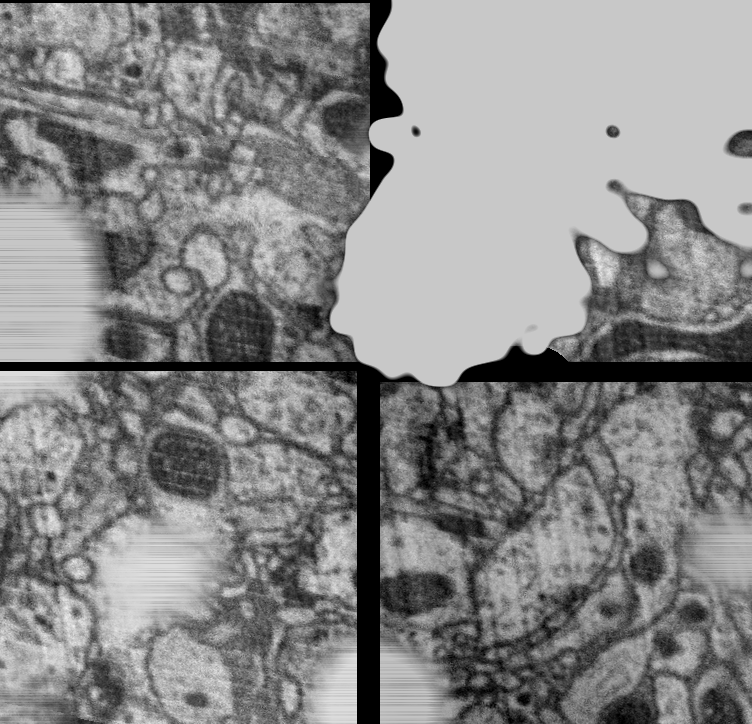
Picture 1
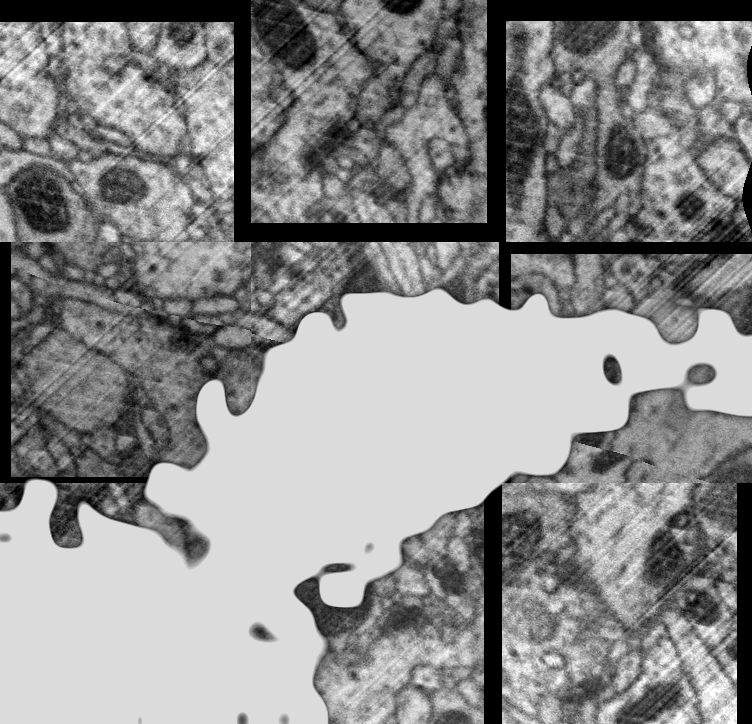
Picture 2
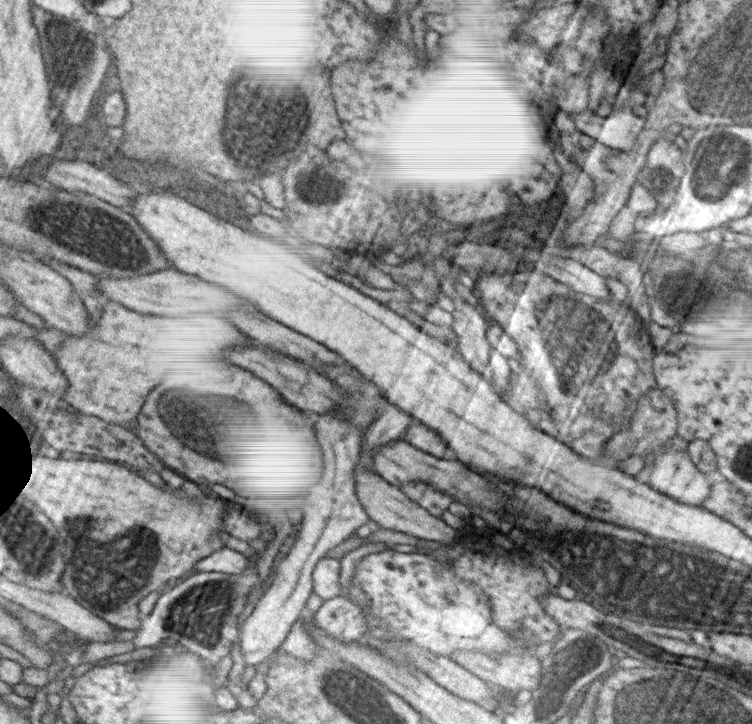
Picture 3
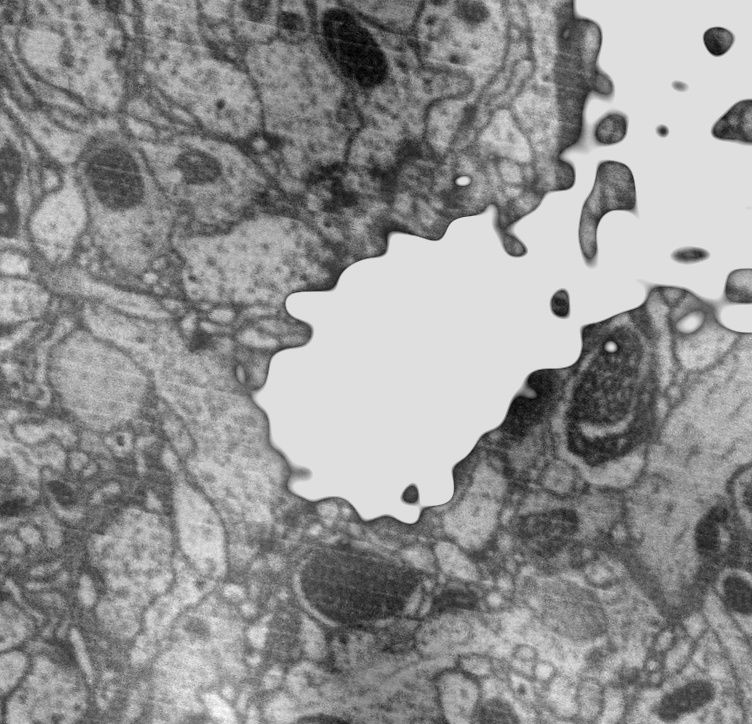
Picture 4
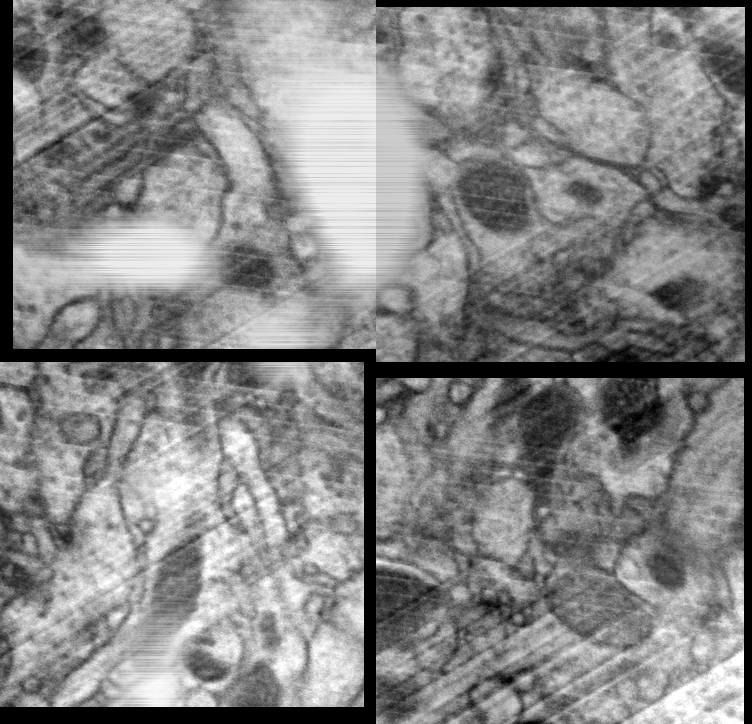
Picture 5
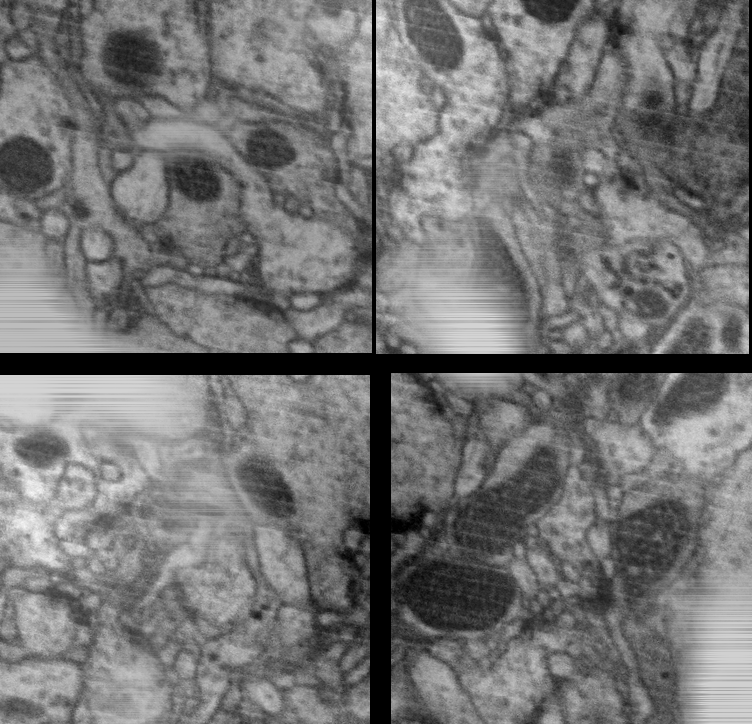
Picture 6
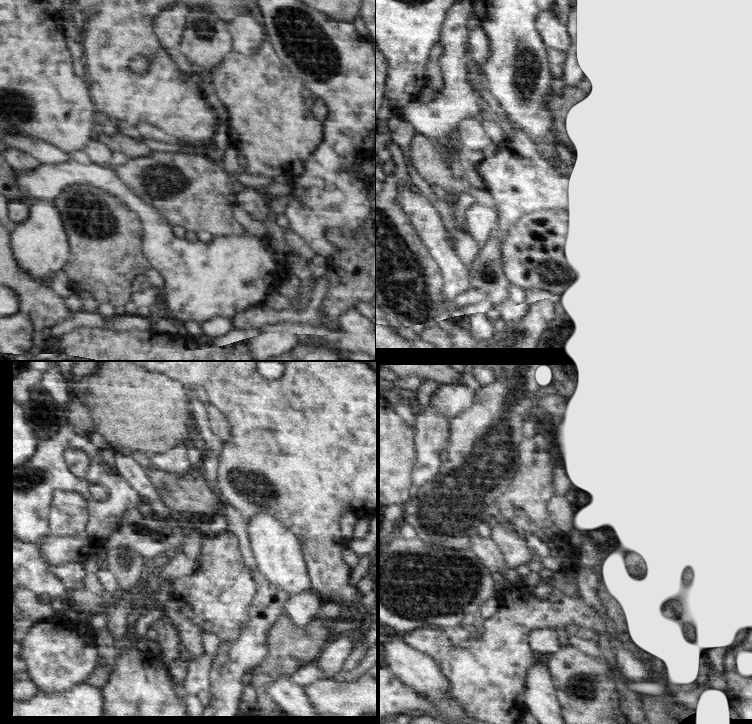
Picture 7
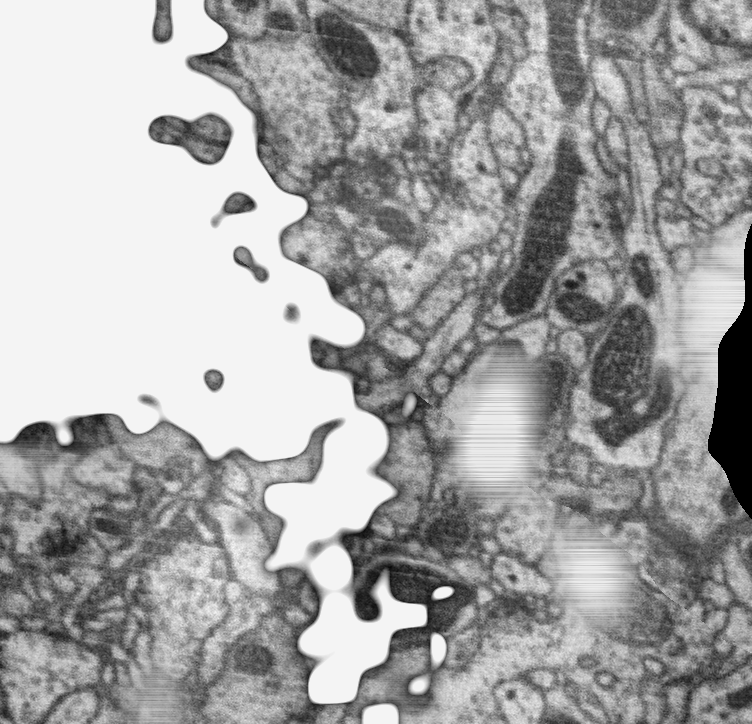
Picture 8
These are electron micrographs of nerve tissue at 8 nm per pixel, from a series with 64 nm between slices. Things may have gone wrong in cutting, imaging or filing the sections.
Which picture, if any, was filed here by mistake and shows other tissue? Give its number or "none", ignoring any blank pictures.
3

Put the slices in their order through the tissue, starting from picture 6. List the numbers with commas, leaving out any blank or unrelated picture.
6, 7, 2, 4, 8, 5, 1

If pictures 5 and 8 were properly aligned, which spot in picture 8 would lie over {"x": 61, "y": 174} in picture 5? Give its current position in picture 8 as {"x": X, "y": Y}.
{"x": 64, "y": 562}

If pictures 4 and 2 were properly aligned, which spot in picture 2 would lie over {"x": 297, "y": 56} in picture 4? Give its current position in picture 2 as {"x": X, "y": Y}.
{"x": 224, "y": 76}

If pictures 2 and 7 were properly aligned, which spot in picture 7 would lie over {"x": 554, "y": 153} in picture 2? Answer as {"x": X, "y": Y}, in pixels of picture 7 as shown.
{"x": 560, "y": 84}

